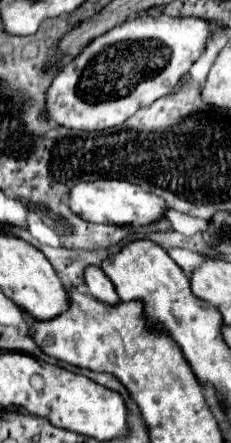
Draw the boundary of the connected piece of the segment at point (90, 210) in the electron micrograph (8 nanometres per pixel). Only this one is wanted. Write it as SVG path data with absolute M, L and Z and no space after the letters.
M127 180L81 182L69 192L67 204L83 220L111 224L111 226L149 226L149 224L155 224L161 218L165 218L165 212L167 212L167 204L163 204L163 198L139 188L137 184L127 182Z

